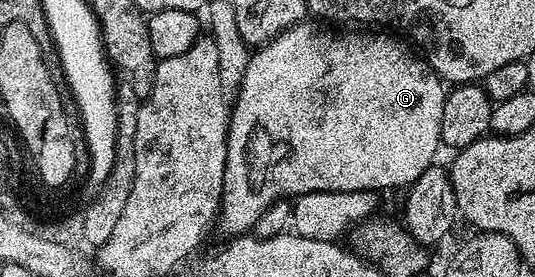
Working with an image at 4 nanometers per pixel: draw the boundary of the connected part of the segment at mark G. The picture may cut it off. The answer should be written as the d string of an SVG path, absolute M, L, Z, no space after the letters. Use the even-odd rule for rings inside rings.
M302 21L296 27L288 27L282 35L276 35L272 41L266 43L264 47L254 50L249 56L249 64L246 67L246 73L243 74L243 81L240 87L235 91L237 96L237 104L234 102L231 107L231 114L229 117L229 136L227 137L227 165L225 166L225 176L223 177L223 193L221 194L221 210L219 212L219 227L229 234L229 237L240 237L246 233L252 232L258 226L258 223L264 217L264 213L273 203L281 200L292 200L298 195L315 194L320 191L375 191L378 193L384 192L384 187L403 187L408 188L414 184L417 178L424 173L430 166L435 163L438 158L437 150L442 150L443 144L441 142L441 126L443 125L443 109L445 108L445 101L447 98L447 87L440 75L434 73L433 68L425 62L424 58L412 55L405 47L400 47L393 39L388 39L388 34L377 33L381 35L328 35L325 31L316 31L315 28L309 24L309 21ZM281 125L287 125L287 133L281 131Z

